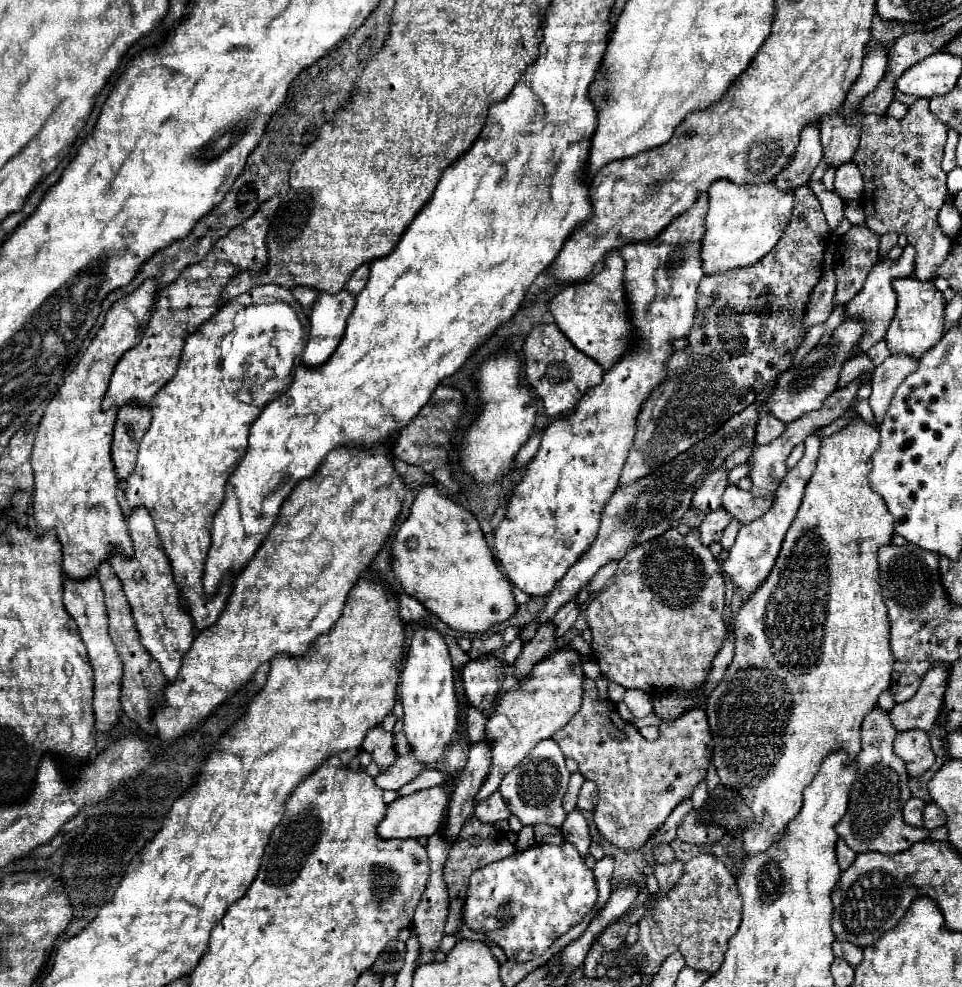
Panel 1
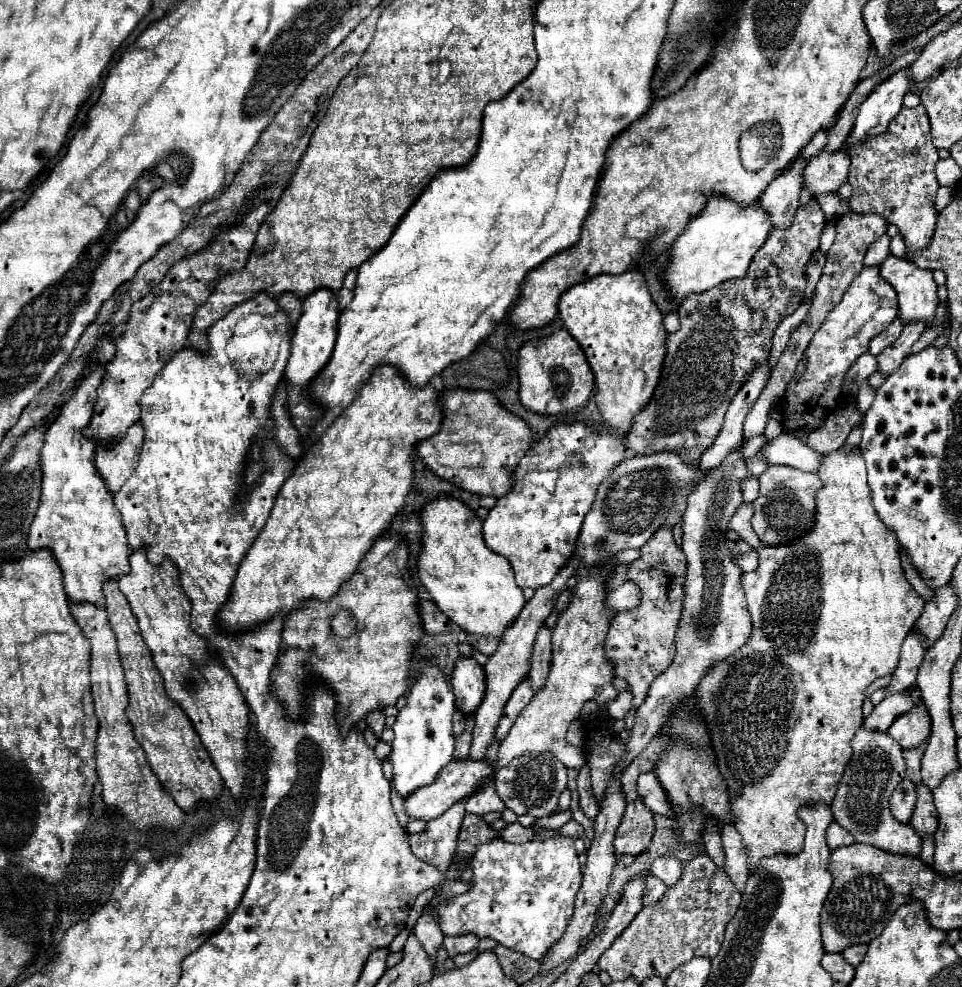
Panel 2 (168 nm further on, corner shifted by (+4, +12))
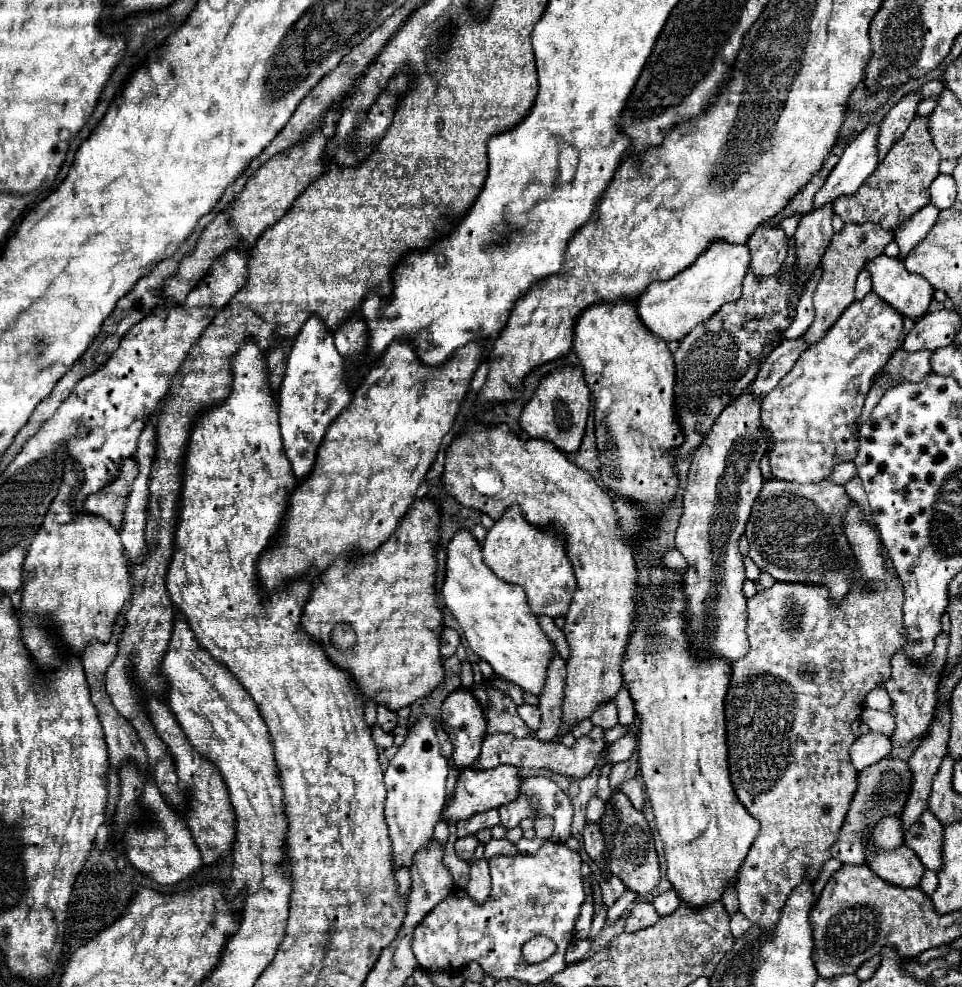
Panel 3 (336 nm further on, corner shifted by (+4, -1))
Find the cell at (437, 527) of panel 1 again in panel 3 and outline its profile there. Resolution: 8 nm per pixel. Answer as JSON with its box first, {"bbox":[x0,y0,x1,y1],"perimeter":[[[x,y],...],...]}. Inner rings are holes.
{"bbox":[442,529,552,695],"perimeter":[[[458,529],[448,543],[442,599],[458,621],[468,647],[480,659],[488,661],[496,675],[520,685],[524,691],[540,695],[546,681],[552,643],[540,629],[536,615],[530,611],[524,589],[498,579],[490,571],[482,561],[480,543],[466,529]]]}

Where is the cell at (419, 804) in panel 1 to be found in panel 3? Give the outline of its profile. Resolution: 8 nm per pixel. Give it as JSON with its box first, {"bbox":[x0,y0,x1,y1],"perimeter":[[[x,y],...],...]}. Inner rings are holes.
{"bbox":[442,765,520,823],"perimeter":[[[498,765],[496,769],[482,769],[482,771],[474,771],[470,767],[462,769],[458,783],[454,787],[454,793],[442,811],[442,821],[456,823],[460,819],[468,819],[486,809],[498,809],[504,803],[510,803],[518,795],[518,779],[520,779],[520,773],[512,765]]]}

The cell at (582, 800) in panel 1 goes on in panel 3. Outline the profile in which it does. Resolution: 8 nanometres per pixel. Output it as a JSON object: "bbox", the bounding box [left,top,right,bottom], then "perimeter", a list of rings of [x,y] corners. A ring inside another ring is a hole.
{"bbox":[584,823,604,869],"perimeter":[[[588,823],[584,827],[584,849],[586,853],[598,863],[598,867],[602,869],[602,853],[604,853],[604,837],[602,837],[602,831],[600,831],[600,823]]]}

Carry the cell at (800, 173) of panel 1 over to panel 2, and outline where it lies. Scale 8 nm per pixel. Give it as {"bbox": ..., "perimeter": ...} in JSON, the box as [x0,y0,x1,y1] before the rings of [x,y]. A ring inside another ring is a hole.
{"bbox":[760,158,804,230],"perimeter":[[[798,158],[798,162],[794,162],[794,166],[790,166],[788,170],[784,170],[762,194],[760,206],[770,216],[772,228],[784,230],[794,220],[794,214],[800,206],[798,200],[802,192],[802,172],[804,164]]]}

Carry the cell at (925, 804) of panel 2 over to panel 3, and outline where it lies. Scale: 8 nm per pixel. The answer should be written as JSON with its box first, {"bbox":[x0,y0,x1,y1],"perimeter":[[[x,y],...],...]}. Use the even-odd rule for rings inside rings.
{"bbox":[904,809,942,871],"perimeter":[[[926,809],[920,819],[906,831],[904,845],[908,845],[924,863],[926,869],[938,871],[942,867],[940,851],[942,851],[942,823],[934,819],[934,813]]]}

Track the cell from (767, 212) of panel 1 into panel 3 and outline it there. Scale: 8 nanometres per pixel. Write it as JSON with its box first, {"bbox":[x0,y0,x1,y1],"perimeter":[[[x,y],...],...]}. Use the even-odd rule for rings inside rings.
{"bbox":[638,243,750,341],"perimeter":[[[710,243],[706,251],[668,281],[654,281],[638,299],[638,315],[642,323],[666,341],[680,341],[694,325],[710,319],[724,303],[742,295],[742,279],[750,267],[750,249],[746,243]]]}

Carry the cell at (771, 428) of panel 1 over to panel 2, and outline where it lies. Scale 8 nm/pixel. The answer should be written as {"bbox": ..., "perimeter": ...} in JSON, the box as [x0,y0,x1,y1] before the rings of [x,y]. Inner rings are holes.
{"bbox":[770,302,810,366],"perimeter":[[[810,302],[800,304],[800,308],[798,308],[794,314],[790,314],[788,318],[784,318],[784,320],[780,322],[780,326],[778,326],[776,334],[774,334],[774,346],[772,346],[772,352],[770,352],[770,366],[774,366],[778,354],[780,354],[782,348],[786,346],[786,342],[788,342],[792,330],[794,330],[794,328],[806,318],[806,314],[808,314],[808,306],[810,306]]]}

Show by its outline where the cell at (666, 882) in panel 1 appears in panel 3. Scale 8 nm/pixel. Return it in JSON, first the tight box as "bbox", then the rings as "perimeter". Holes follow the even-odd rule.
{"bbox":[626,901,658,933],"perimeter":[[[636,901],[630,915],[626,917],[626,931],[634,933],[644,927],[650,927],[652,923],[658,921],[658,911],[654,911],[654,905],[648,901]]]}

